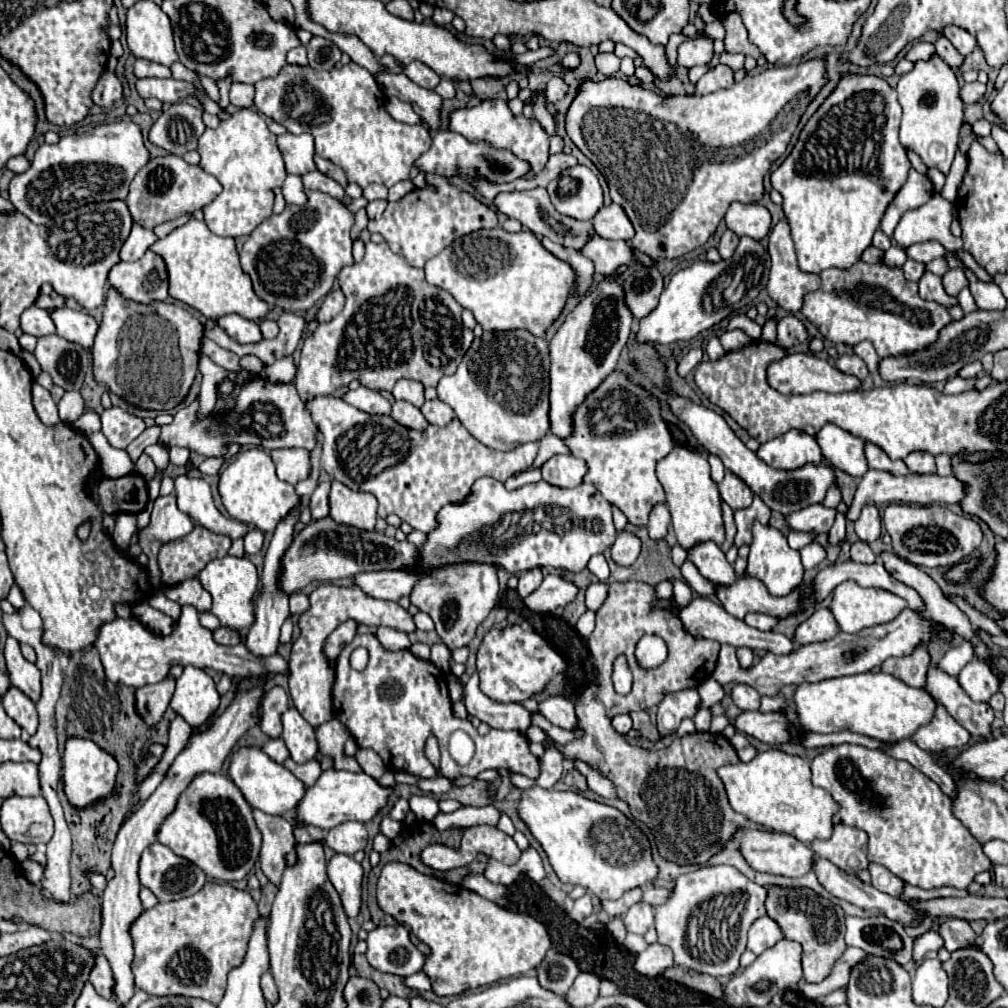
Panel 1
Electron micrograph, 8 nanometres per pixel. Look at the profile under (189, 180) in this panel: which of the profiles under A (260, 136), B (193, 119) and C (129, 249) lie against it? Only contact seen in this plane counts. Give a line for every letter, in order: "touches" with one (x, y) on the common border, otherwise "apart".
A: touches (217, 181)
B: touches (174, 154)
C: touches (142, 225)

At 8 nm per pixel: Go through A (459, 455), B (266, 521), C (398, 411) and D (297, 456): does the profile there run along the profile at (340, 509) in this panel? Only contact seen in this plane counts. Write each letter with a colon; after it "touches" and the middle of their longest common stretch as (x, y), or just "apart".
A: touches (359, 490)
B: apart
C: apart
D: apart

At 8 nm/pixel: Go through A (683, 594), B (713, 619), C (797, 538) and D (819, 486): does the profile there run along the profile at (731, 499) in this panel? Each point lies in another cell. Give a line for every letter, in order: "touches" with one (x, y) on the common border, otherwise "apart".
A: apart
B: apart
C: apart
D: touches (742, 480)

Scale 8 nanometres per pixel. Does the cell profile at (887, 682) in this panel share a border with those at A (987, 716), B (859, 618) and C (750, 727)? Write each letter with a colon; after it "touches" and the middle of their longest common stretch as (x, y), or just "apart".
A: touches (929, 693)
B: apart
C: touches (797, 717)

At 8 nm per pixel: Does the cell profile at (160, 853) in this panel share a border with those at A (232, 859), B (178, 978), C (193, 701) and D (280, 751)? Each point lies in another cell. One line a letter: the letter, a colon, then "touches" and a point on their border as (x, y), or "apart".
A: touches (183, 857)
B: touches (184, 897)
C: apart
D: apart

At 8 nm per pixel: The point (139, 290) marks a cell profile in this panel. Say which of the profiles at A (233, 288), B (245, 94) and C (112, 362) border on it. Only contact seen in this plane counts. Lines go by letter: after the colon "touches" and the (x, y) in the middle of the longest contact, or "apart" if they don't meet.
A: touches (165, 267)
B: apart
C: touches (132, 299)

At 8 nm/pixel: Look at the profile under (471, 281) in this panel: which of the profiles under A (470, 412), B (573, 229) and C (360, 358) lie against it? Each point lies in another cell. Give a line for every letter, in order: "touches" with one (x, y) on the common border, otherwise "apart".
A: touches (515, 329)
B: touches (532, 231)
C: touches (441, 287)

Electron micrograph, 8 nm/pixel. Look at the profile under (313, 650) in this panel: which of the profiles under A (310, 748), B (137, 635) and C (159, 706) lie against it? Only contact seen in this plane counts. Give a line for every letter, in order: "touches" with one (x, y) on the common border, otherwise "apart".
A: touches (304, 717)
B: touches (289, 670)
C: apart

